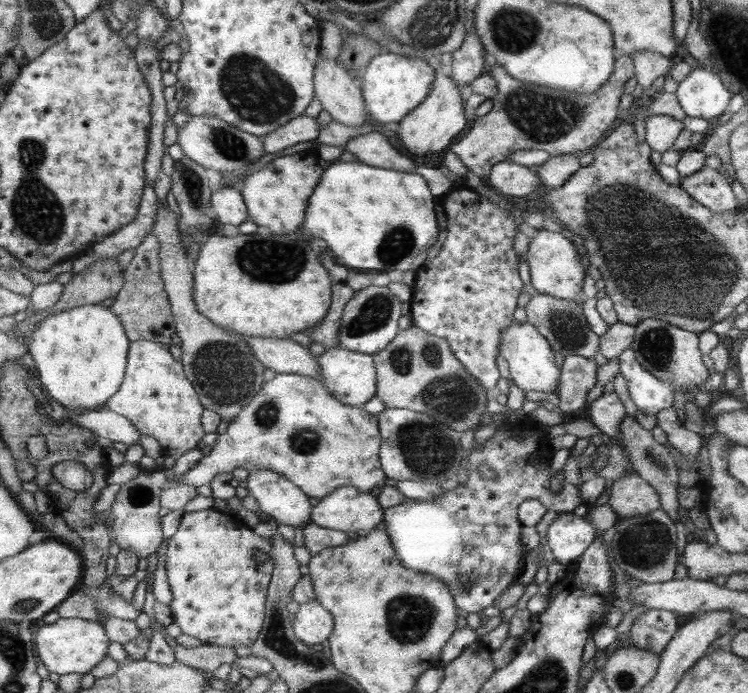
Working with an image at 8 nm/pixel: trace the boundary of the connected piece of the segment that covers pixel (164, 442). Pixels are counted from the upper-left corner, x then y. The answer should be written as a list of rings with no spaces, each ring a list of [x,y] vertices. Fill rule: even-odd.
[[[151,340],[130,341],[122,384],[107,400],[105,407],[128,418],[141,434],[156,438],[162,455],[171,456],[174,460],[196,448],[205,435],[201,425],[205,409],[184,374],[183,364],[174,358],[168,347]]]

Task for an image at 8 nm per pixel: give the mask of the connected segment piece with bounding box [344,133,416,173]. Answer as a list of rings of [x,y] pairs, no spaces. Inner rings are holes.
[[[382,133],[362,134],[352,138],[344,148],[346,156],[350,152],[366,165],[416,173],[412,155],[396,150]]]

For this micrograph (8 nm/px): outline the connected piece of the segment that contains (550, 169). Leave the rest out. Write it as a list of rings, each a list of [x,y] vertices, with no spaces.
[[[572,153],[550,157],[547,162],[533,169],[544,187],[550,189],[562,186],[581,168],[580,162]]]

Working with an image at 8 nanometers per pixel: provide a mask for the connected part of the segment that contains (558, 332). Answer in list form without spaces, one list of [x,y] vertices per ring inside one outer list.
[[[539,292],[531,296],[530,302],[526,305],[527,321],[548,339],[552,350],[560,352],[562,356],[577,354],[584,358],[594,359],[594,355],[599,352],[600,339],[597,334],[591,331],[589,322],[583,313],[583,305],[575,300],[556,298],[549,294]]]

